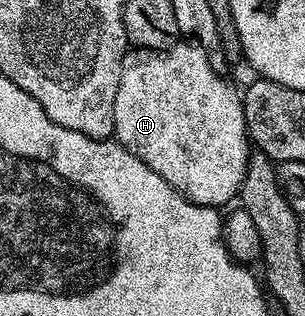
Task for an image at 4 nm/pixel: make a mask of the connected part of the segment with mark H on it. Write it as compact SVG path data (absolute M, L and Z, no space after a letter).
M180 42L161 50L132 47L123 56L117 102L113 102L113 136L121 147L141 158L153 174L165 178L165 182L185 199L193 204L222 209L223 204L238 197L253 148L247 134L240 89L218 76L211 64L214 64L212 57L194 42Z

